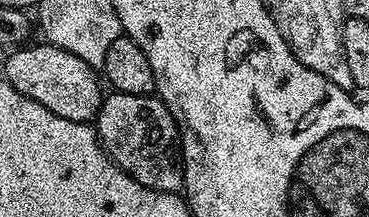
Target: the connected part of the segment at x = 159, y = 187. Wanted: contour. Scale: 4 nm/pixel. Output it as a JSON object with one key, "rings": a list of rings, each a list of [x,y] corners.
{"rings":[[[118,91],[106,94],[95,120],[95,130],[101,148],[139,185],[152,191],[182,190],[185,169],[181,161],[181,129],[176,115],[156,94],[132,95]]]}

